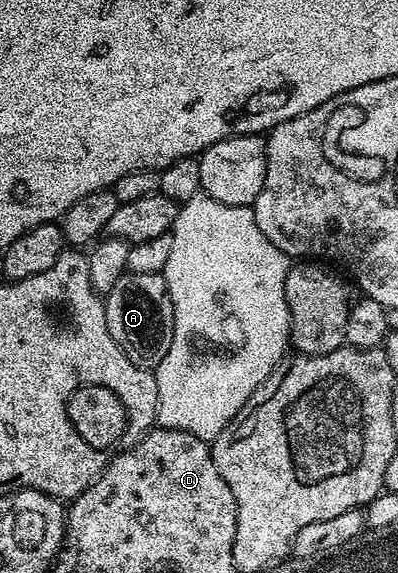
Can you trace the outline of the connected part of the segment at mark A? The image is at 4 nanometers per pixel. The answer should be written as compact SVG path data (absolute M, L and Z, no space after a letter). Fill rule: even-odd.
M127 271L119 278L117 285L106 292L103 308L113 341L117 341L133 365L148 369L161 365L161 357L165 357L165 353L169 353L169 345L173 345L175 328L173 301L162 274Z

